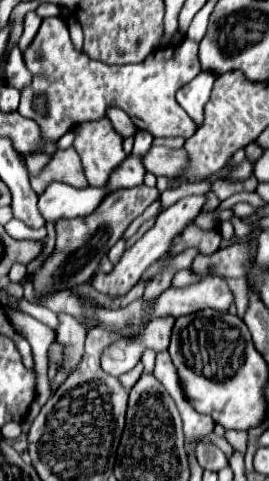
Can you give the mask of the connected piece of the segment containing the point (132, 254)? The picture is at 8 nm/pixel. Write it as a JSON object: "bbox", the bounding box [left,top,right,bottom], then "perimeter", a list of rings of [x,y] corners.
{"bbox":[93,195,205,297],"perimeter":[[[193,195],[193,197],[183,197],[183,199],[179,199],[177,203],[173,203],[171,207],[163,209],[163,211],[159,213],[159,217],[157,217],[155,227],[153,227],[151,231],[147,231],[145,237],[139,239],[129,251],[125,251],[125,255],[121,257],[121,261],[115,265],[115,269],[113,269],[111,273],[105,275],[105,273],[97,271],[97,275],[95,275],[95,279],[93,279],[93,287],[95,287],[99,293],[109,295],[109,297],[121,297],[121,295],[129,293],[129,289],[131,289],[133,285],[137,285],[137,281],[143,277],[143,273],[145,273],[155,261],[159,261],[161,257],[167,255],[167,249],[169,249],[173,237],[177,237],[177,235],[183,231],[183,227],[201,213],[203,205],[205,205],[205,197],[203,197],[203,195]]]}

